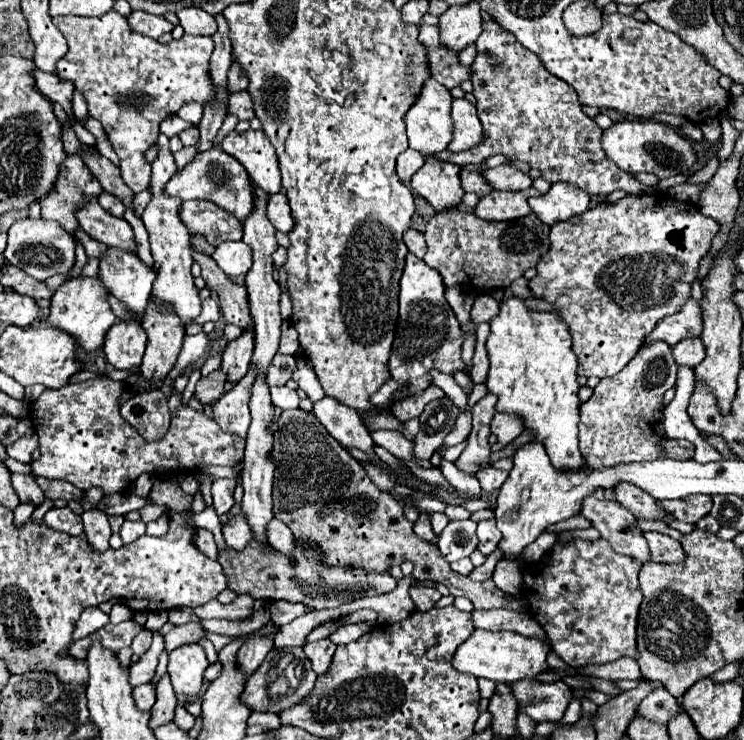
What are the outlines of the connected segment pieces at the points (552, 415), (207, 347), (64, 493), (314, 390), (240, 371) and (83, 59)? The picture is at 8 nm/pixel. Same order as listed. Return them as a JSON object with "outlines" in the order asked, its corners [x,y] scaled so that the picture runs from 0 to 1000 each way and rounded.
{"outlines":[[[[695,401],[676,407],[671,415],[671,426],[660,431],[660,453],[655,458],[660,499],[652,515],[657,531],[668,536],[665,555],[700,564],[719,596],[733,601],[749,636],[792,639],[792,628],[778,609],[776,482],[767,474],[762,439],[746,423],[711,420]]],[[[270,447],[265,453],[249,453],[246,469],[243,469],[243,477],[241,477],[241,485],[238,485],[235,496],[230,499],[230,504],[222,509],[216,526],[230,536],[235,512],[243,509],[251,501],[251,496],[265,496],[267,488],[281,480],[281,474],[284,474],[284,455],[281,455],[281,450]]],[[[47,645],[47,653],[55,658],[55,664],[60,666],[60,672],[66,674],[87,674],[87,677],[106,677],[106,672],[112,669],[103,658],[93,655],[90,650],[66,650],[60,645]]],[[[397,480],[399,485],[399,496],[394,501],[394,512],[399,515],[399,520],[413,531],[413,536],[423,545],[429,539],[437,536],[429,515],[426,515],[426,507],[421,501],[421,496],[415,493],[415,485],[410,480]]],[[[340,447],[327,450],[321,458],[316,458],[302,469],[297,482],[297,499],[305,504],[305,512],[310,518],[319,518],[332,507],[340,472],[343,472]]],[[[147,15],[136,23],[101,23],[101,20],[82,20],[71,23],[71,31],[90,53],[93,69],[87,77],[77,82],[77,101],[79,107],[95,109],[101,120],[114,131],[120,145],[120,155],[136,164],[144,188],[161,215],[160,227],[168,249],[187,261],[203,245],[203,222],[195,218],[192,207],[208,196],[214,185],[214,166],[238,153],[243,142],[254,136],[276,139],[286,131],[286,115],[281,109],[281,77],[286,72],[286,53],[276,47],[246,47],[243,53],[233,53],[230,58],[214,58],[211,53],[184,47],[173,39],[165,20]]]]}

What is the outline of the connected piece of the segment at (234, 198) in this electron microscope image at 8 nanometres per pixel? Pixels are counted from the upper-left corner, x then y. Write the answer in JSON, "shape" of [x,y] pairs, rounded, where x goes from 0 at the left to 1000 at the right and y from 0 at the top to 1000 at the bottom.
{"shape":[[[281,201],[267,207],[254,223],[249,223],[243,231],[238,231],[227,247],[222,250],[222,264],[241,266],[241,269],[278,269],[289,274],[292,280],[310,288],[319,299],[329,299],[335,288],[343,280],[343,264],[337,253],[337,239],[332,236],[329,226],[310,209],[305,209],[300,201]]]}

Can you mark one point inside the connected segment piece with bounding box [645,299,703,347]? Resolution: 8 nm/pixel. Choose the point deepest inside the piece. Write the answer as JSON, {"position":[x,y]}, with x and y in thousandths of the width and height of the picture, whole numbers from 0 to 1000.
{"position":[925,436]}

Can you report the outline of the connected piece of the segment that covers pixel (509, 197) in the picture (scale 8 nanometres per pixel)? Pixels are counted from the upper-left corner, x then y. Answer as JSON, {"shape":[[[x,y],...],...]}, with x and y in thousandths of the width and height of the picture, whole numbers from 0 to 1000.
{"shape":[[[719,255],[706,258],[660,258],[657,264],[647,266],[638,277],[638,293],[652,299],[684,299],[700,291],[708,291],[714,282],[708,269],[716,264],[727,264]]]}

